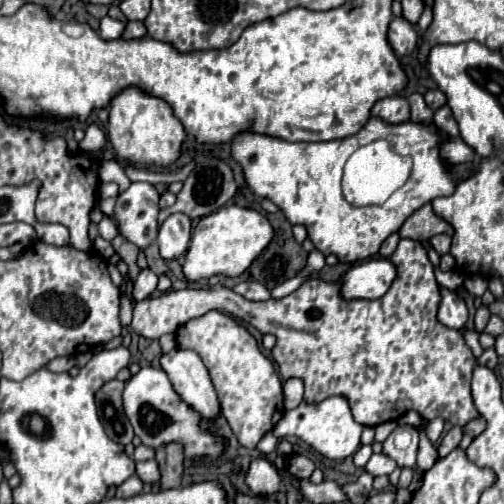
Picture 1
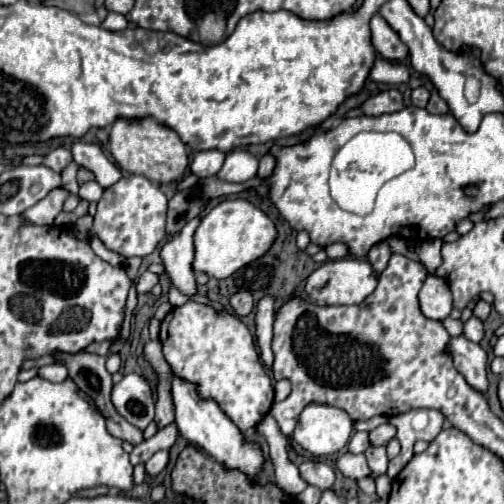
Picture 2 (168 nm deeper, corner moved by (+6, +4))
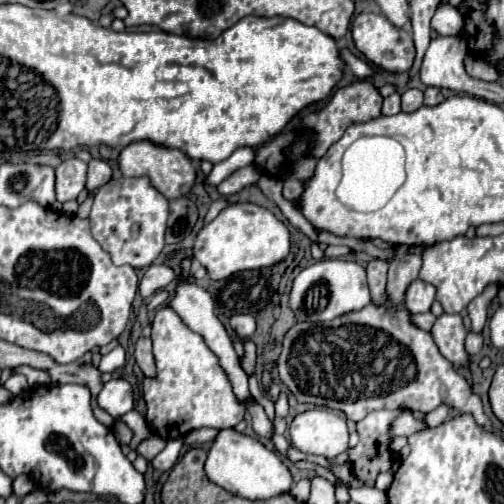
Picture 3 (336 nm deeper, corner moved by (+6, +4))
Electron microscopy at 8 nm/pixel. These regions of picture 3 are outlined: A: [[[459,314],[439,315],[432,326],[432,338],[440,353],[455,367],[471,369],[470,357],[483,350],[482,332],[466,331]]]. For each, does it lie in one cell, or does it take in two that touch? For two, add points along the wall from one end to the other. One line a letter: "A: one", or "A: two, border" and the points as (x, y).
A: two, border (467, 331), (464, 337), (464, 347), (471, 355)

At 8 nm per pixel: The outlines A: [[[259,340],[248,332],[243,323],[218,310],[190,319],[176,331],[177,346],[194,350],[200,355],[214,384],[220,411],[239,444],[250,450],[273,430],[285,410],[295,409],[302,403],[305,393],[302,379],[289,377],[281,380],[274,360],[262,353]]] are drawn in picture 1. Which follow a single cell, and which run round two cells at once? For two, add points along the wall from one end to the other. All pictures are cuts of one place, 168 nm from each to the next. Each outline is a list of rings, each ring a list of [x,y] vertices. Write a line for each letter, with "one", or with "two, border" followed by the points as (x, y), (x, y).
A: two, border (283, 380), (282, 404), (285, 409)

